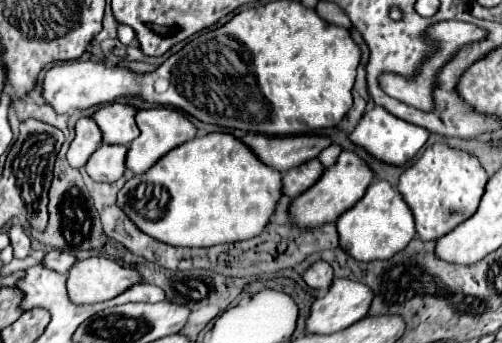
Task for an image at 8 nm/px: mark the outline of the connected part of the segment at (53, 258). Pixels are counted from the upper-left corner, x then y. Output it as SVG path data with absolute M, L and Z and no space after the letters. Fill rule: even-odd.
M47 251L41 265L49 267L51 271L57 271L57 273L67 273L71 269L71 265L75 263L75 257L71 257L69 253L61 253L61 251Z

